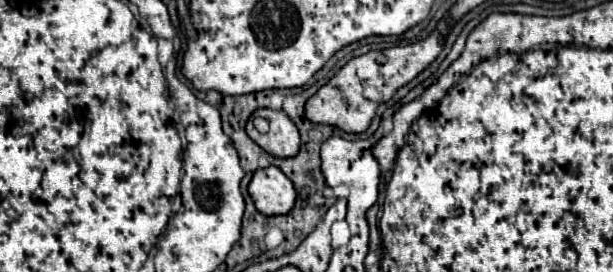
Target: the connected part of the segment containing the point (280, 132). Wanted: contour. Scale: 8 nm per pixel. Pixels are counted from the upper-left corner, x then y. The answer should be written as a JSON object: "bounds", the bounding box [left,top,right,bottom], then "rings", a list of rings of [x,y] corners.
{"bounds":[247,109,299,157],"rings":[[[259,109],[255,115],[269,121],[269,131],[261,135],[251,121],[247,121],[247,135],[267,153],[275,157],[295,157],[299,153],[299,131],[295,123],[283,113],[273,109]]]}

